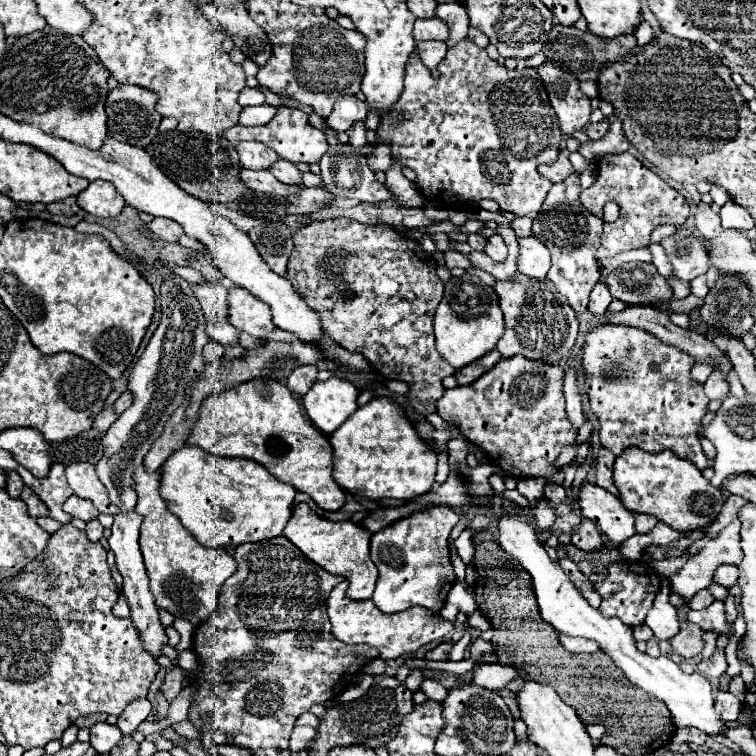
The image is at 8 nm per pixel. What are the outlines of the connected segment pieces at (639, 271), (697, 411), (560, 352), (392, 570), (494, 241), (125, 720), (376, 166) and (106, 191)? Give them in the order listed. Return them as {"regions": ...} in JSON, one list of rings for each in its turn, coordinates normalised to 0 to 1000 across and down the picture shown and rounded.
{"regions":[[[[841,348],[836,353],[823,353],[802,366],[807,388],[812,396],[828,403],[865,403],[889,393],[889,380],[870,361],[862,348]]],[[[794,430],[775,438],[770,459],[770,488],[772,488],[772,517],[778,522],[780,544],[791,554],[791,581],[804,591],[815,604],[828,591],[847,591],[860,599],[878,594],[892,597],[902,607],[913,607],[923,620],[937,618],[937,604],[926,591],[923,570],[926,557],[937,546],[937,525],[929,517],[929,509],[913,499],[913,485],[918,475],[905,464],[873,454],[865,443],[831,433],[831,430]]],[[[683,364],[680,372],[659,372],[653,385],[661,396],[661,409],[669,425],[669,440],[659,451],[659,464],[664,472],[693,470],[704,478],[720,478],[725,483],[741,483],[746,491],[762,485],[767,491],[767,480],[762,472],[754,472],[757,456],[765,443],[765,422],[759,409],[751,403],[749,393],[735,388],[735,380],[722,369],[701,369]]],[[[569,671],[563,676],[550,676],[492,708],[489,737],[503,755],[492,795],[503,808],[526,811],[540,803],[558,800],[577,811],[590,800],[593,782],[603,771],[593,731],[593,710],[606,687],[608,684],[595,671]]],[[[659,308],[651,311],[651,313],[643,319],[643,329],[640,329],[640,335],[643,335],[646,340],[651,340],[653,345],[661,345],[661,348],[672,340],[669,324],[667,324],[667,319],[664,319],[664,313],[661,313]]],[[[183,922],[183,925],[175,927],[175,930],[164,938],[164,943],[159,946],[159,951],[156,951],[156,964],[159,964],[164,972],[175,972],[177,964],[198,946],[198,938],[201,938],[198,927],[196,927],[193,922]]],[[[503,192],[503,194],[487,208],[487,221],[489,221],[492,226],[511,226],[516,218],[519,218],[519,210],[516,210],[516,202],[513,202],[513,194],[511,194],[511,192]]],[[[122,239],[103,261],[106,276],[127,287],[153,287],[164,276],[164,261],[159,261],[151,245],[140,239]]]]}

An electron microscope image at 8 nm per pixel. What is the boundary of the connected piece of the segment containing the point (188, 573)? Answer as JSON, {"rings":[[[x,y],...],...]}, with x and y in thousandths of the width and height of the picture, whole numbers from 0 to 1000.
{"rings":[[[190,618],[177,623],[177,649],[183,652],[180,679],[190,684],[185,697],[185,729],[190,734],[193,758],[198,763],[198,779],[206,803],[222,806],[230,816],[246,816],[257,827],[265,827],[278,816],[286,803],[286,787],[296,769],[312,758],[310,737],[296,726],[275,726],[265,721],[230,684],[209,655],[212,626],[193,626]]]}

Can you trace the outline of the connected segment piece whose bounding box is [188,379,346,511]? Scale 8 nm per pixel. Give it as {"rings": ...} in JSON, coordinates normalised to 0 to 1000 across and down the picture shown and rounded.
{"rings":[[[333,501],[278,522],[265,538],[265,552],[254,565],[249,586],[291,604],[336,607],[365,634],[407,652],[431,676],[447,676],[458,665],[458,652],[439,631],[442,615],[434,578],[405,560],[384,515],[370,504]]]}

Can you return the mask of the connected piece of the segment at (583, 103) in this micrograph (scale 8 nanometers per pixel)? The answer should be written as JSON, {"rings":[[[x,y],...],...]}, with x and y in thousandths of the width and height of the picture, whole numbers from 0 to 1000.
{"rings":[[[720,83],[712,89],[712,97],[725,120],[728,136],[738,152],[738,163],[746,179],[759,179],[772,171],[780,160],[780,131],[767,120],[765,104],[754,97],[733,89],[730,83]]]}

